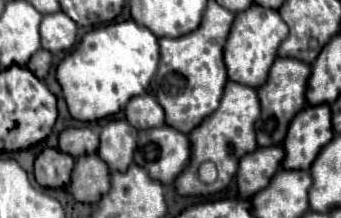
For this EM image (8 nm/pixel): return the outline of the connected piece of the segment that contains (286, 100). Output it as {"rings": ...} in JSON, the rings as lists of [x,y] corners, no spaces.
{"rings":[[[276,58],[274,60],[266,84],[258,88],[258,96],[260,96],[260,104],[262,104],[262,114],[256,122],[258,146],[280,146],[282,144],[282,140],[288,132],[290,120],[306,104],[304,90],[306,90],[308,74],[310,74],[310,66],[300,62],[300,60],[294,60],[294,58]]]}

